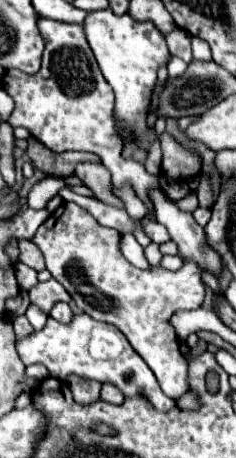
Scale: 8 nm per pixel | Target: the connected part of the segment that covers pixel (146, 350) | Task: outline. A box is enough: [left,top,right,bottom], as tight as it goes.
[33,203,205,399]

